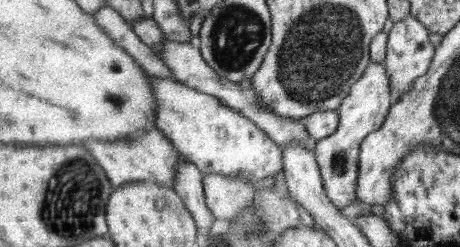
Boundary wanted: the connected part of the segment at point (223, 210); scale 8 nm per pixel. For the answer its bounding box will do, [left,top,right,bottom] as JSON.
[202,174,255,222]

